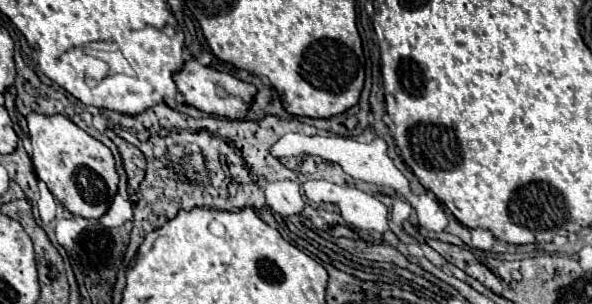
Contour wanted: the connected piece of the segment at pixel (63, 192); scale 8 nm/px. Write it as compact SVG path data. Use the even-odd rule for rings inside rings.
M31 112L27 124L33 144L31 162L35 176L47 184L51 194L71 214L81 218L101 218L109 210L119 186L113 152L61 114L45 116Z

